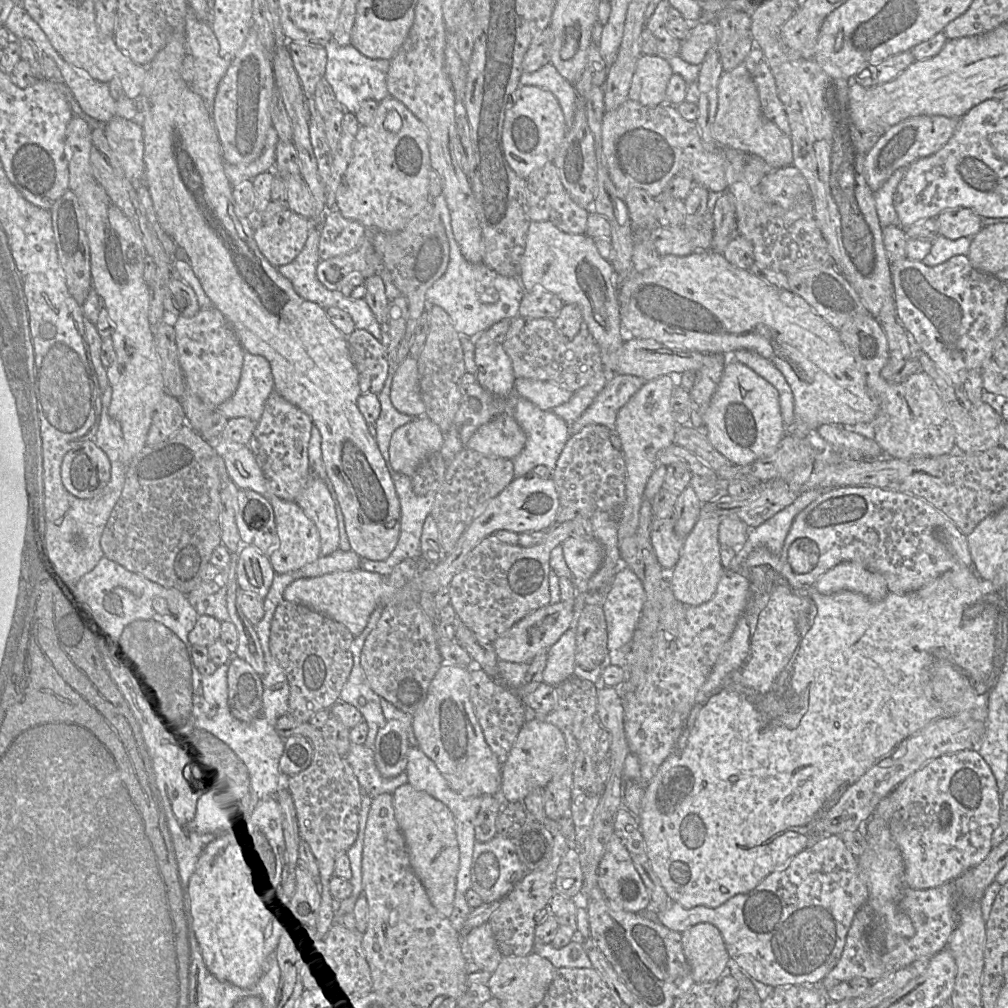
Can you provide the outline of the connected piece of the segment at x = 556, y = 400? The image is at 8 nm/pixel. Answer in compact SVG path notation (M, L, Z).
M516 378L514 392L517 396L534 403L542 410L551 410L566 403L573 392L548 381Z

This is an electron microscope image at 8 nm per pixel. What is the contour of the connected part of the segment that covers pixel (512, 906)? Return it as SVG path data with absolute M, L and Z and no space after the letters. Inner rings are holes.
M555 835L553 839L552 855L545 868L526 872L514 889L501 900L499 908L492 914L487 923L491 926L493 937L503 957L527 956L533 951L536 922L535 914L547 908L555 892L554 882L556 871L561 858L568 850L566 839L562 835Z

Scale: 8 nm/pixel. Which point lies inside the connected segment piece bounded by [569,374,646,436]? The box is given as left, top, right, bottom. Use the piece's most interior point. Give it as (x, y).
(620, 388)

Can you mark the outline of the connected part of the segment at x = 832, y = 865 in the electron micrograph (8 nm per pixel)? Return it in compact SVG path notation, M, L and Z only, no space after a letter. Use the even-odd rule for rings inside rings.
M831 835L797 854L785 868L770 873L750 892L737 894L715 908L684 908L671 902L667 909L657 912L657 921L680 934L699 923L714 925L723 937L730 959L752 980L771 987L819 985L838 963L852 921L868 897L869 889L856 856L839 836Z

